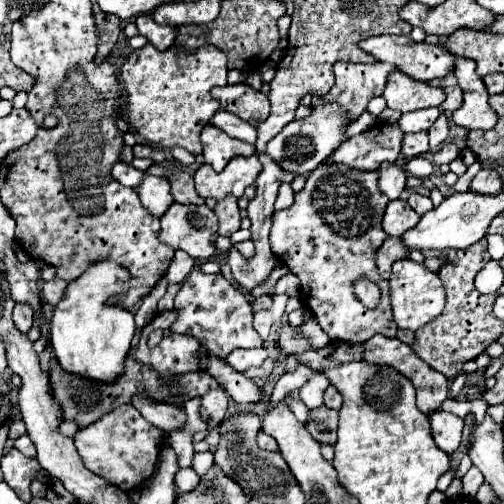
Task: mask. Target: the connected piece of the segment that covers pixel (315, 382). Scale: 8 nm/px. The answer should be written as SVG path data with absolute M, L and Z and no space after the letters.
M316 375L316 377L312 377L302 389L300 389L300 399L302 399L302 403L308 407L308 409L316 409L316 407L320 407L322 405L322 393L324 393L324 389L330 385L330 381L328 381L328 377L326 375Z

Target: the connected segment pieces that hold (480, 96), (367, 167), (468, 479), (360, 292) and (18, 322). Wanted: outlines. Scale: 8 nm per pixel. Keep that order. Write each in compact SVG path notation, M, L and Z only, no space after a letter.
M458 57L454 75L464 91L464 101L462 107L452 113L452 121L466 129L492 129L498 121L498 115L488 105L488 91L482 83L482 77L476 75L476 63L472 59Z
M376 123L364 133L346 139L324 163L346 165L358 171L376 171L384 161L394 163L400 155L404 133L398 123Z
M470 467L468 473L462 477L464 495L466 495L468 499L474 499L474 495L476 495L476 491L478 491L478 487L480 487L482 481L484 481L484 477L482 477L480 469L478 469L478 467Z
M360 279L360 281L356 283L354 291L356 291L356 297L358 297L366 307L376 307L378 301L380 301L380 291L378 291L378 287L376 287L372 281Z
M18 303L12 311L12 319L16 329L26 333L32 327L32 307L26 307L26 303Z

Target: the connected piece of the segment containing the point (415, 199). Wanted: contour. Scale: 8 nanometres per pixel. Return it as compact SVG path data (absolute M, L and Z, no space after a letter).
M412 193L410 197L408 197L408 203L412 205L412 209L418 213L418 215L424 215L424 213L428 213L434 205L432 205L432 201L430 201L430 197L424 197L424 195L420 195L420 193Z

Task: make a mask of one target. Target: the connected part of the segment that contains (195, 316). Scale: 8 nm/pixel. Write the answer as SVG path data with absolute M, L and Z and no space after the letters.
M194 269L182 283L174 307L178 309L178 319L170 327L174 333L190 335L200 341L202 347L206 347L212 355L218 359L224 359L232 349L242 347L262 347L262 339L252 327L252 305L244 299L244 295L234 289L222 273L208 275L200 269Z

